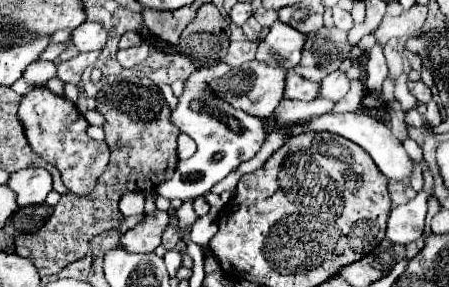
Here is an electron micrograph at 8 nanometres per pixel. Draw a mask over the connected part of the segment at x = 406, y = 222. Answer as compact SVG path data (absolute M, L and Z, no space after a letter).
M424 171L423 189L407 204L395 206L389 214L387 222L387 238L393 244L409 244L423 236L425 228L425 214L427 214L427 196L432 195L433 176Z

